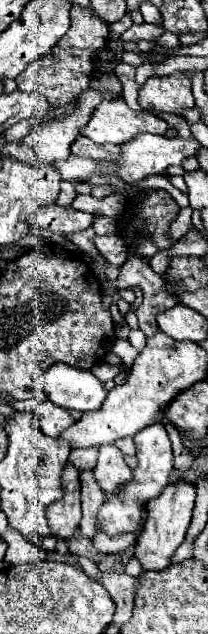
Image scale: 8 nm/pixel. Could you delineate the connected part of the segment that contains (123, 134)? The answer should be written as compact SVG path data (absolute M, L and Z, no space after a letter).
M123 98L103 100L91 120L81 130L83 136L91 138L93 142L105 144L123 144L141 132L151 134L165 134L167 122L153 112L135 112L131 110Z

